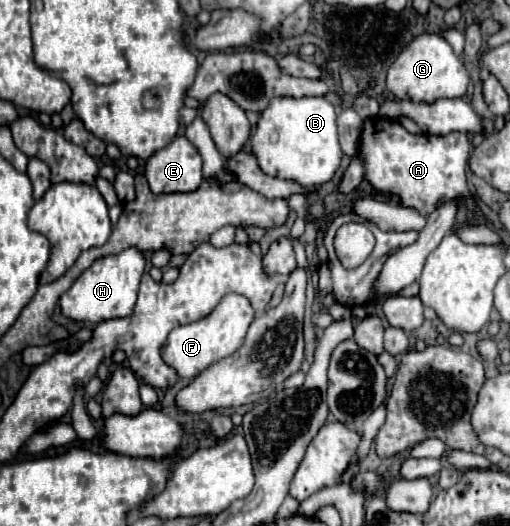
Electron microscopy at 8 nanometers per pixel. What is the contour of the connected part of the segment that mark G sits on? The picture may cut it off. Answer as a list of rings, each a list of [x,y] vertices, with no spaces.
[[[424,33],[416,37],[408,47],[402,49],[402,53],[396,57],[396,61],[388,67],[386,87],[396,99],[414,99],[414,101],[426,101],[434,103],[444,97],[462,97],[466,93],[466,87],[470,83],[470,75],[464,69],[464,63],[460,57],[454,55],[452,47],[442,39],[438,33]]]

